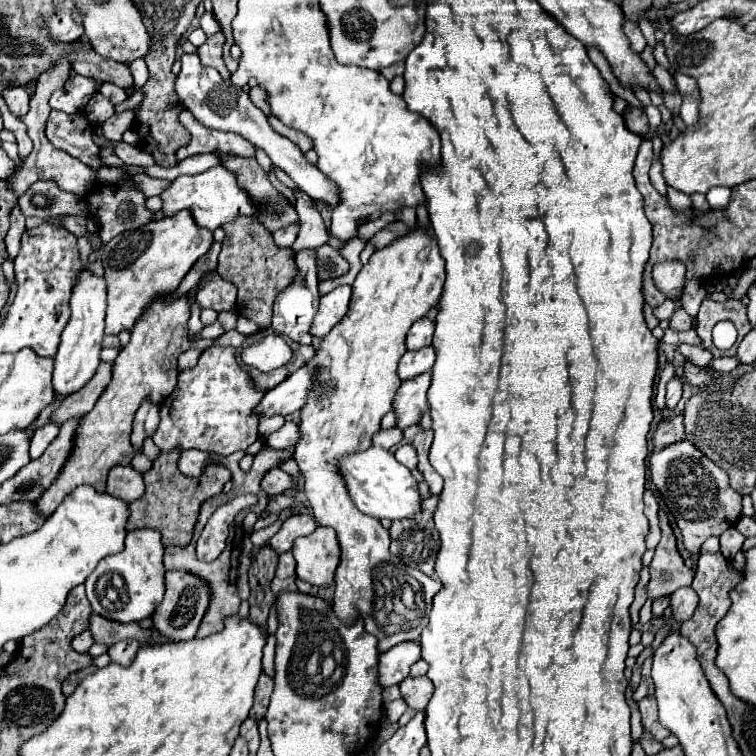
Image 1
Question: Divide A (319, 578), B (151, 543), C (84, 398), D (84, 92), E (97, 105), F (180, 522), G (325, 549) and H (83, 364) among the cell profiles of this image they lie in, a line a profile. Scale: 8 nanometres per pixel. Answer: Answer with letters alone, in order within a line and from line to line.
A G
B
C
D
E
F
H

